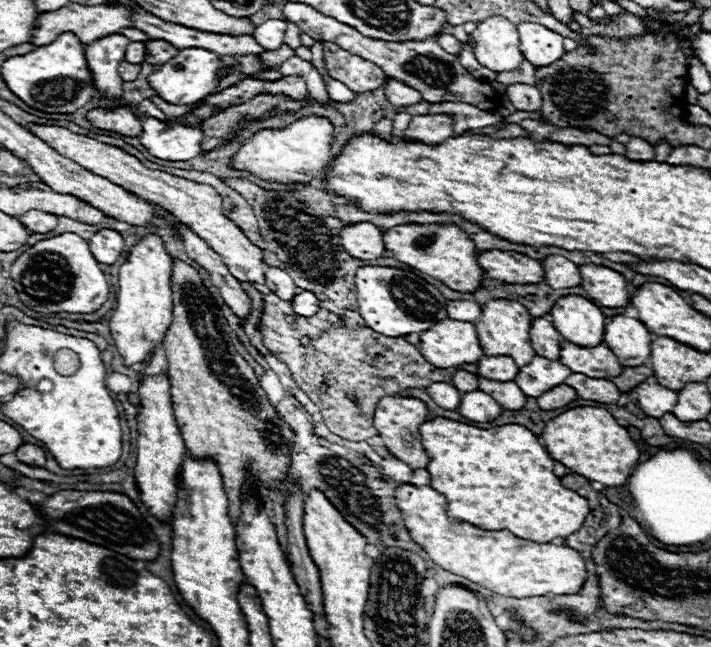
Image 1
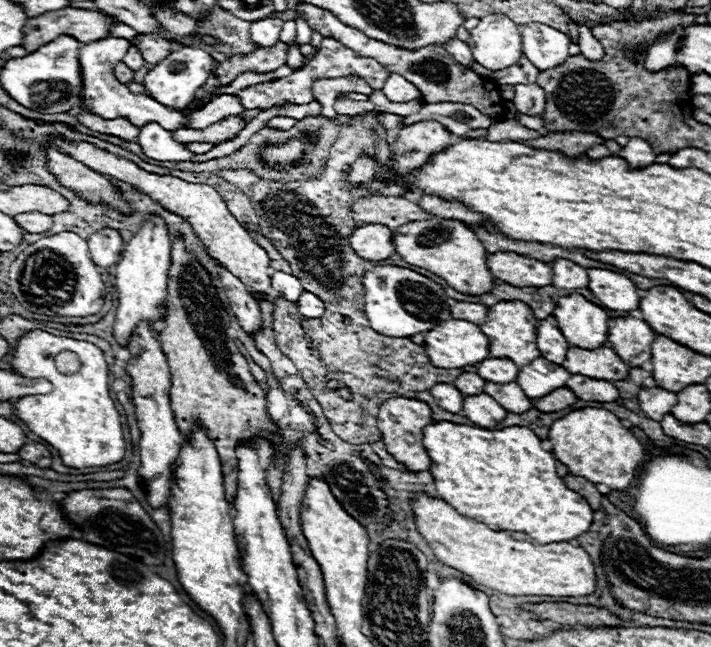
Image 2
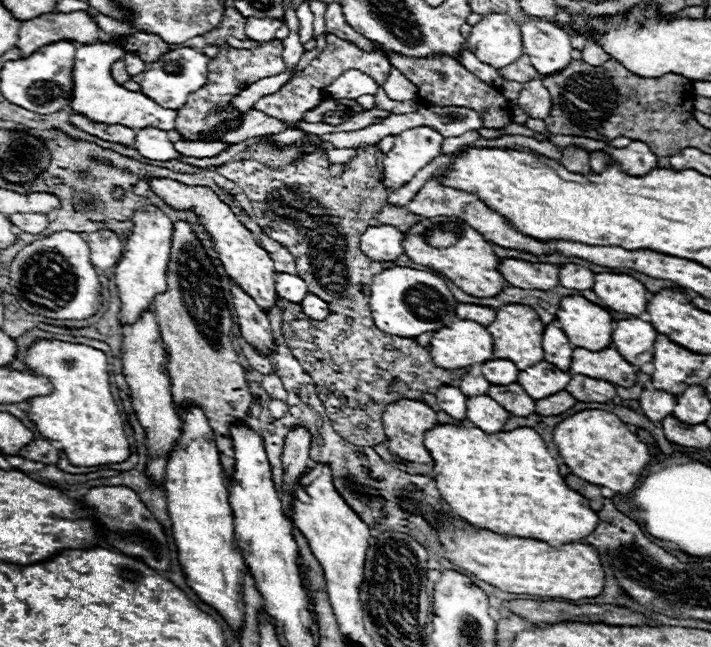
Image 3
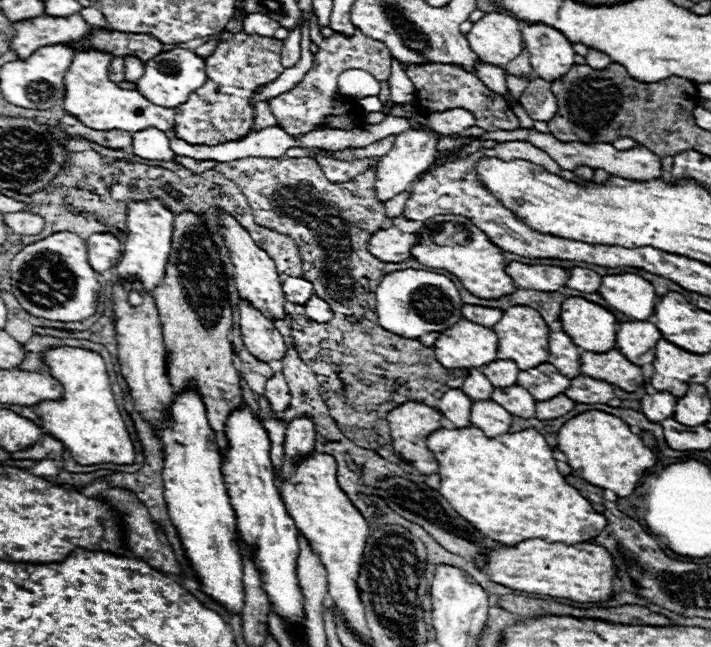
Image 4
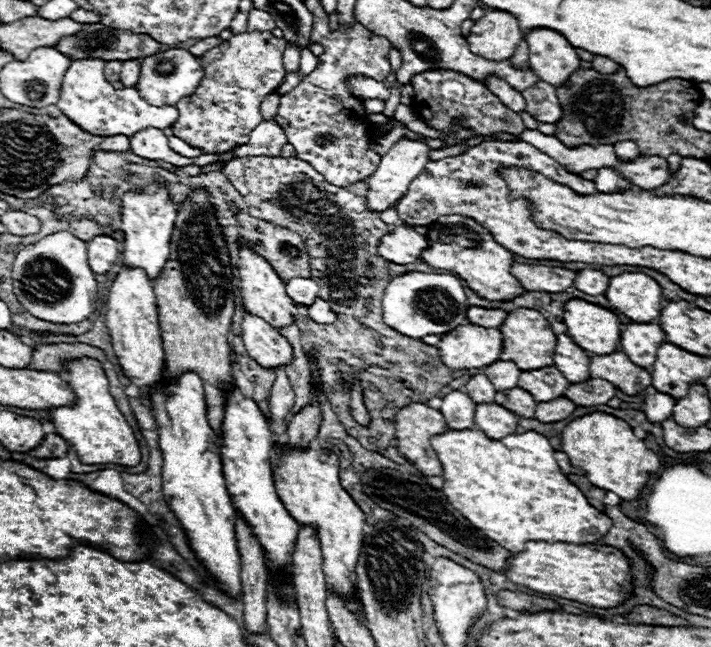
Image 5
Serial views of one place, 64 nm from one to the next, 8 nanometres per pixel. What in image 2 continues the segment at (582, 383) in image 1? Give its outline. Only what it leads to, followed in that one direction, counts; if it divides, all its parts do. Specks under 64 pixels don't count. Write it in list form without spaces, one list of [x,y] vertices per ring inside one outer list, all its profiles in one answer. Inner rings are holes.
[[[572,374],[570,380],[566,382],[566,388],[570,388],[576,394],[576,398],[586,402],[614,402],[618,398],[618,390],[614,388],[612,382],[580,374]]]

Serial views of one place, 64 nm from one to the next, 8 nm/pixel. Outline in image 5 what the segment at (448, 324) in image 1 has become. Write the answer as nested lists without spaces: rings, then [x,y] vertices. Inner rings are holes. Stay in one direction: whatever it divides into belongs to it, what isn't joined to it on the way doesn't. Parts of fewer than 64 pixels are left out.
[[[466,324],[442,336],[438,350],[442,362],[454,370],[490,366],[492,362],[500,360],[500,354],[504,350],[502,332],[498,328]]]

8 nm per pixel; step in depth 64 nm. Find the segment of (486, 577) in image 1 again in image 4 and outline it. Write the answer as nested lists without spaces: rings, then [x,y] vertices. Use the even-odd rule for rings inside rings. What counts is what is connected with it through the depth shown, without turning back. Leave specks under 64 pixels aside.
[[[526,540],[514,548],[498,546],[490,560],[476,560],[478,566],[486,568],[490,578],[514,590],[524,590],[532,594],[546,594],[554,598],[568,598],[574,602],[608,602],[614,594],[614,578],[618,566],[612,554],[590,542],[582,544],[548,544],[544,540]]]

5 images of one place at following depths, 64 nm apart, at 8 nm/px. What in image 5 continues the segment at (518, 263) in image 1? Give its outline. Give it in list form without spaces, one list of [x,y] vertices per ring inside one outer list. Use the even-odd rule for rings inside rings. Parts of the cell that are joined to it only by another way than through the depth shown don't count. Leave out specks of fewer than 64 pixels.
[[[514,264],[512,274],[526,290],[540,290],[540,292],[564,292],[574,286],[576,272],[568,268],[550,268],[550,266],[528,266],[528,264]]]

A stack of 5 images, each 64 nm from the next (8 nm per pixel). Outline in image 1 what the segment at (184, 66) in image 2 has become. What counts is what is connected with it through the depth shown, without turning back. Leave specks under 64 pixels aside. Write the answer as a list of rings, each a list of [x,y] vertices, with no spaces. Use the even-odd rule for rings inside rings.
[[[184,48],[178,50],[178,54],[170,58],[166,64],[158,66],[158,70],[148,76],[148,84],[156,92],[156,96],[160,96],[168,104],[192,104],[210,94],[212,88],[218,86],[220,80],[216,80],[216,72],[220,70],[220,66],[222,62],[218,54],[204,48]]]

